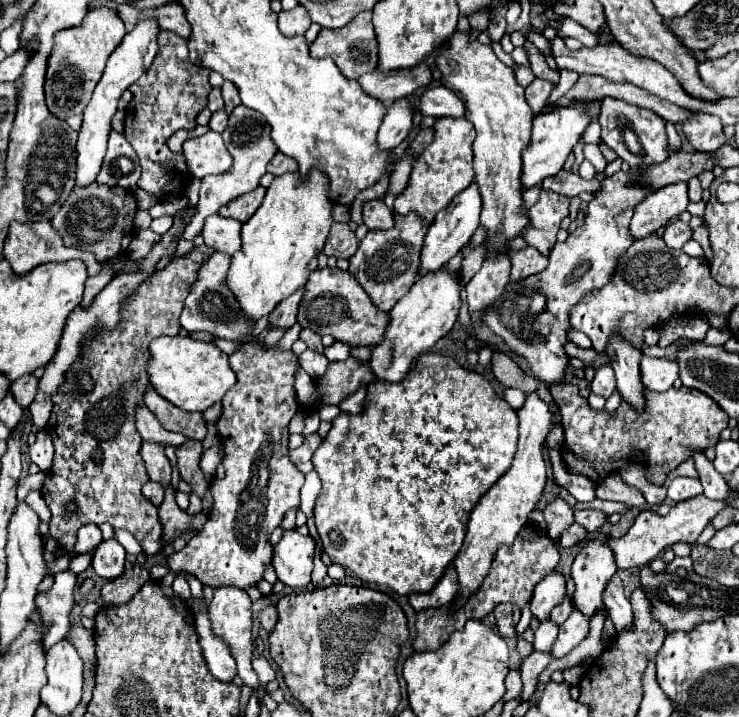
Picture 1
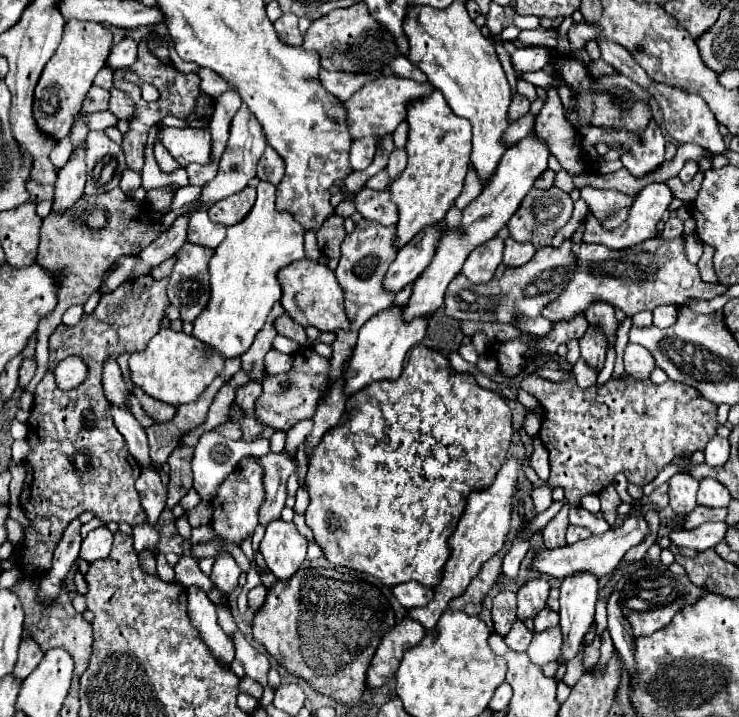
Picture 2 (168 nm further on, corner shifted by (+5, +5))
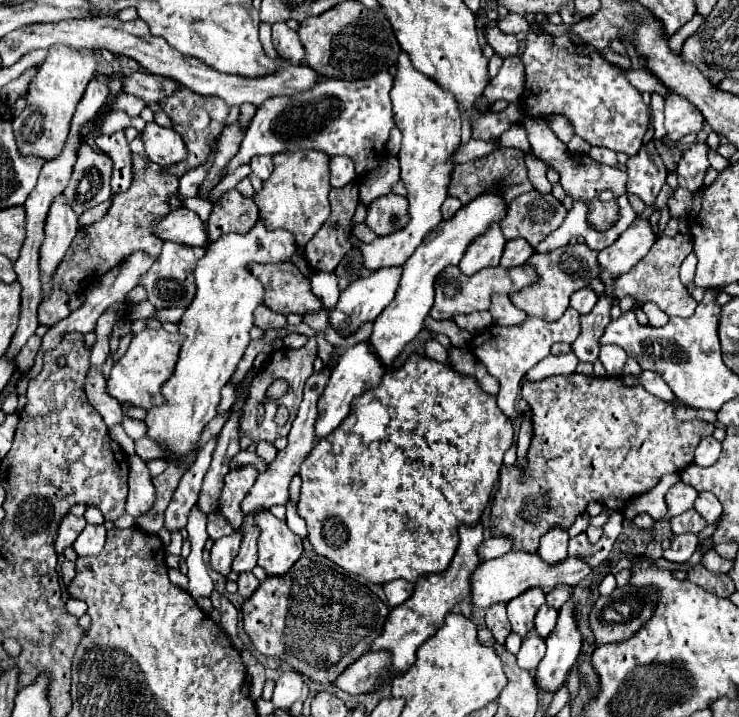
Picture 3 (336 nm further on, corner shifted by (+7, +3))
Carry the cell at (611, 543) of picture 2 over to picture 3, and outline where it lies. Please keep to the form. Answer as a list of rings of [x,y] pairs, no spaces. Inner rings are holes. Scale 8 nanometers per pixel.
[[[510,551],[502,557],[482,561],[470,575],[470,593],[472,593],[472,607],[486,611],[494,603],[508,603],[510,599],[522,595],[524,591],[538,587],[538,589],[554,589],[556,585],[568,585],[574,587],[578,585],[584,577],[588,577],[592,569],[580,561],[580,557],[568,557],[560,565],[544,565],[540,561],[540,555],[530,555],[530,553],[516,553]]]

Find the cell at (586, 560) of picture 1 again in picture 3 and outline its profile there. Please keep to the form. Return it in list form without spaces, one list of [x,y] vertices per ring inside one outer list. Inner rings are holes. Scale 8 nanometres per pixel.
[[[572,601],[564,603],[554,631],[544,639],[546,655],[536,667],[534,681],[536,687],[546,693],[556,693],[560,687],[566,685],[566,677],[576,663],[576,657],[582,647],[582,637],[576,629],[574,609],[576,605]]]

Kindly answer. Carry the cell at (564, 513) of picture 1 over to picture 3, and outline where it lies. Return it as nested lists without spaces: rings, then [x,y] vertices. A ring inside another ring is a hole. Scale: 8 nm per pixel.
[[[560,527],[550,529],[550,533],[546,533],[540,539],[538,555],[548,565],[556,565],[556,563],[564,561],[568,557],[566,551],[568,551],[568,533],[564,529],[560,529]]]

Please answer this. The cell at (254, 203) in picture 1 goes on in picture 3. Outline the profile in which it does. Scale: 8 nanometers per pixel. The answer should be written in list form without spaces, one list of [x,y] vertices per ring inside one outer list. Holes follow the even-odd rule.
[[[230,189],[218,205],[214,205],[208,221],[208,239],[216,241],[224,233],[248,233],[258,223],[258,209],[252,199]]]

